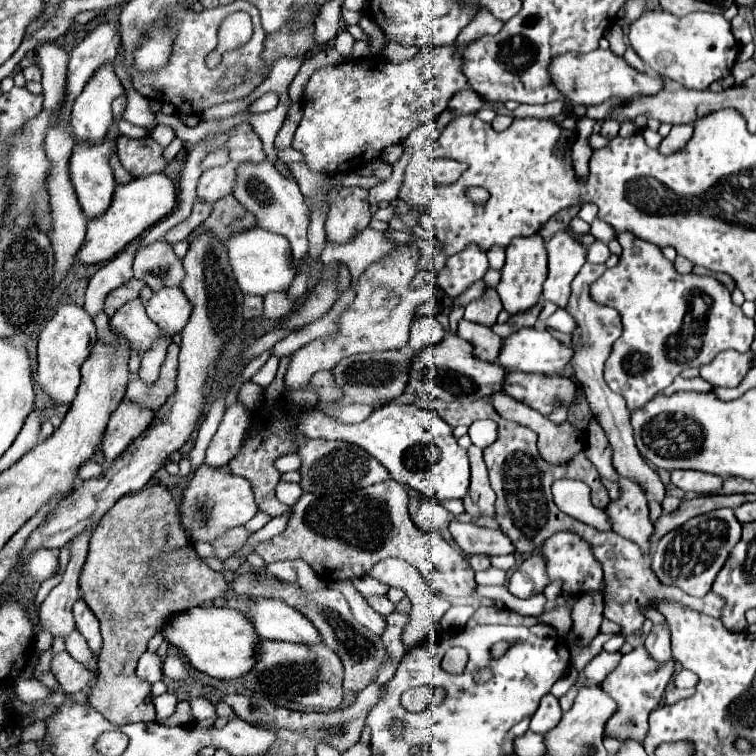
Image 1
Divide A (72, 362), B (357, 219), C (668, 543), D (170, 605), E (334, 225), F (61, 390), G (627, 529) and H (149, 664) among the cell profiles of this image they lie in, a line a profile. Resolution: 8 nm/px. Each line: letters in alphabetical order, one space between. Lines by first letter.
A F
B E
C
D
G
H

